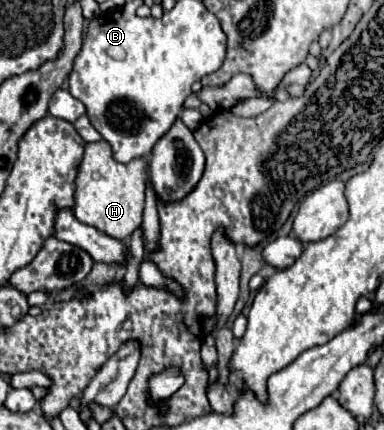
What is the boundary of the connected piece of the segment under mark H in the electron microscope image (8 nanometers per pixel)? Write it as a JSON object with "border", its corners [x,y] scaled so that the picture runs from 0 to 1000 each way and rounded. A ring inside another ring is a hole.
{"border":[[[271,323],[224,333],[219,365],[198,407],[198,444],[188,495],[208,519],[250,528],[255,537],[333,560],[339,547],[370,523],[375,491],[375,440],[380,440],[380,388],[375,370],[344,370],[339,379],[302,379],[292,347]]]}

